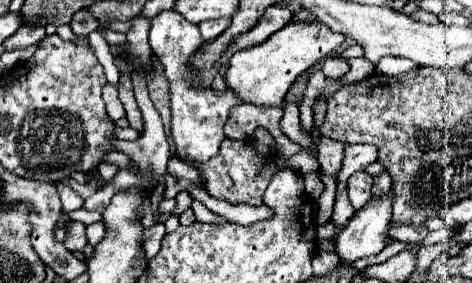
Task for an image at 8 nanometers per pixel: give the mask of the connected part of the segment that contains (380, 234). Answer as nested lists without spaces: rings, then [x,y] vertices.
[[[391,190],[381,198],[371,198],[349,224],[339,232],[335,250],[341,260],[355,262],[367,254],[377,256],[387,246],[387,230],[391,218],[393,194]]]

